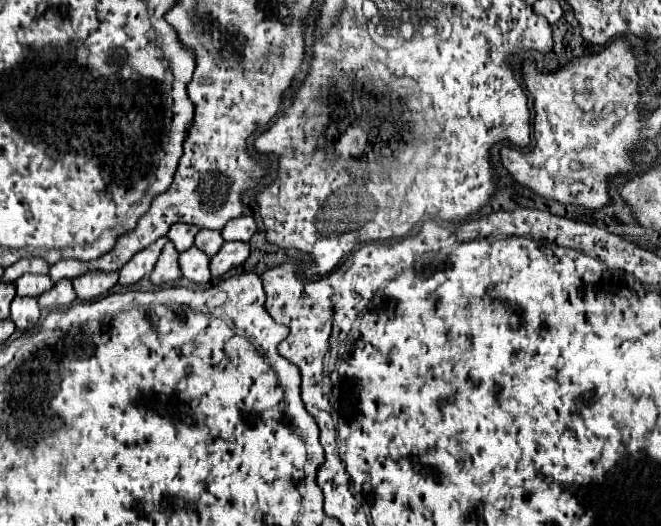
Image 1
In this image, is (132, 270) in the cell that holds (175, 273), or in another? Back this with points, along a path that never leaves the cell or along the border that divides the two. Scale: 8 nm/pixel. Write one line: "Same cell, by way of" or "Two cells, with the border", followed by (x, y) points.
Two cells, with the border (148, 278), (150, 274), (153, 272), (153, 269), (155, 268), (157, 261), (159, 260), (159, 255), (161, 254), (163, 247), (169, 241)

